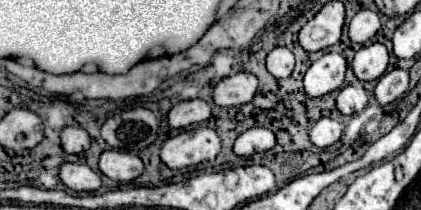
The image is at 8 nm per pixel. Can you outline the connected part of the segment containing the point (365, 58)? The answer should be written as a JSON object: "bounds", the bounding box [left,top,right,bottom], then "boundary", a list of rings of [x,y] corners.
{"bounds":[352,43,388,81],"boundary":[[[370,43],[356,51],[352,71],[360,81],[374,81],[384,75],[388,67],[388,49],[382,43]]]}

